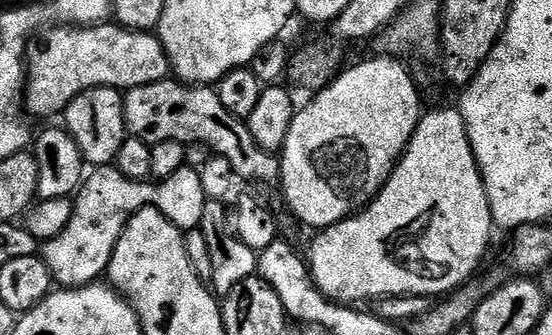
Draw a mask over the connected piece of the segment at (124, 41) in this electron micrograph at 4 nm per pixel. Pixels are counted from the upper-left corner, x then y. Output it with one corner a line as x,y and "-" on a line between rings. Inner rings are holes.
61,23
58,26
58,29
47,30
37,45
30,44
27,49
27,84
23,98
26,107
37,117
60,114
85,89
104,87
128,91
170,76
169,56
152,32
122,29
116,23
84,27

